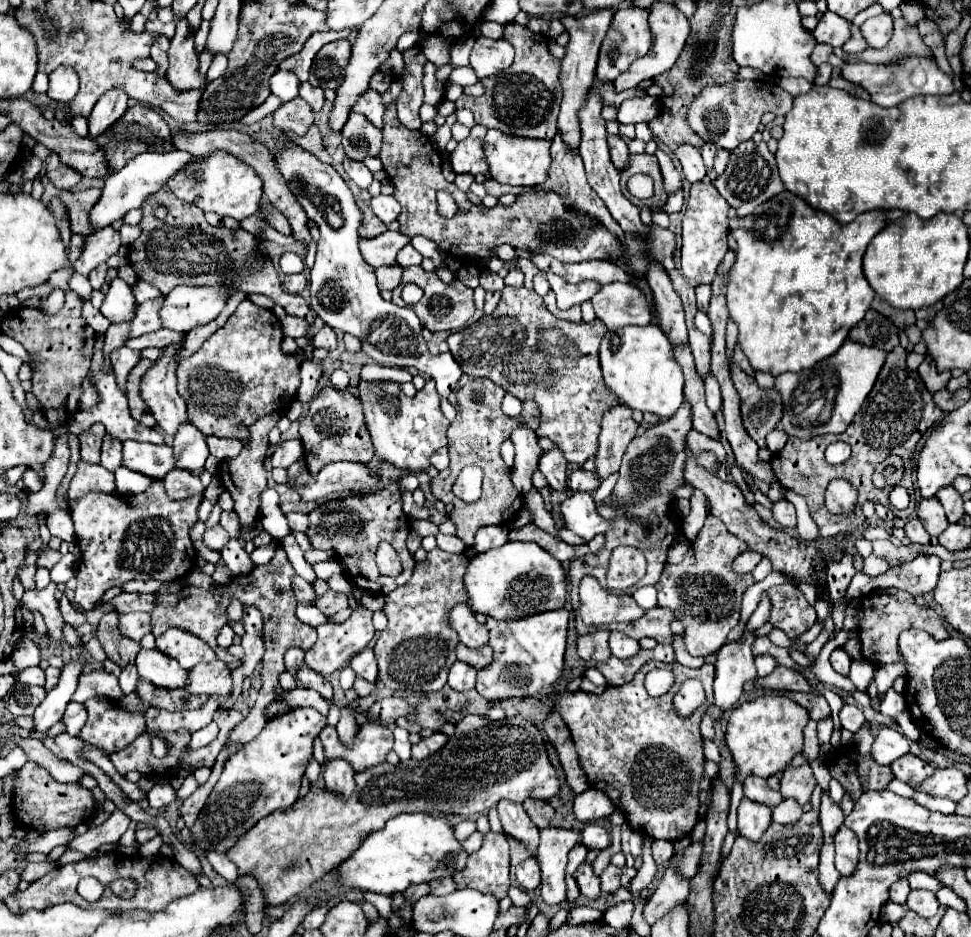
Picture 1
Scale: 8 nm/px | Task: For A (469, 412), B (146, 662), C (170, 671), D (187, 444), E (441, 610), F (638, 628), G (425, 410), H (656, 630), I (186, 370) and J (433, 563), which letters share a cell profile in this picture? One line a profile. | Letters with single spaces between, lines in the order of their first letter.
A
B C
D
E J
F H
G
I

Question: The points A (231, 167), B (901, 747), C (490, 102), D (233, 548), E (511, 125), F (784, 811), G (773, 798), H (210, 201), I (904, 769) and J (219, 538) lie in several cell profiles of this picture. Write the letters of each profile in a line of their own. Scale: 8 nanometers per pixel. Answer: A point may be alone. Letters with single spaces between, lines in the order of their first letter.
A H
B
C E
D
F
G
I
J

